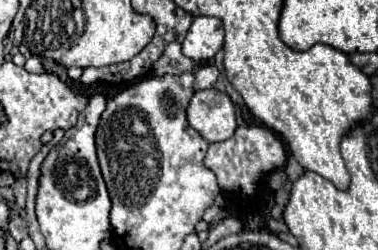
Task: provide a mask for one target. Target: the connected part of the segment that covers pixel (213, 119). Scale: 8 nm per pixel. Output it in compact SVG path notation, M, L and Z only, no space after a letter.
M215 88L193 94L187 120L207 142L227 140L237 128L237 114L231 98Z

